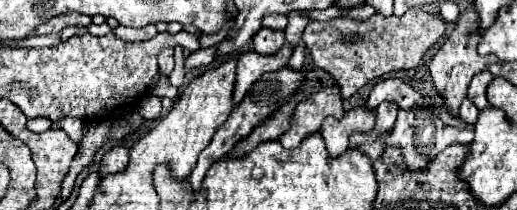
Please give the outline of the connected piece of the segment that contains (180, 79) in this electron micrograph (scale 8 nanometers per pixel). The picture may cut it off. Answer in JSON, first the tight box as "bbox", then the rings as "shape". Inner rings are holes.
{"bbox":[168,50,185,88],"shape":[[[176,50],[174,53],[175,66],[174,72],[168,76],[168,80],[170,80],[170,84],[172,86],[176,86],[176,88],[180,88],[184,84],[185,70],[184,70],[184,62],[185,57],[181,50]]]}

